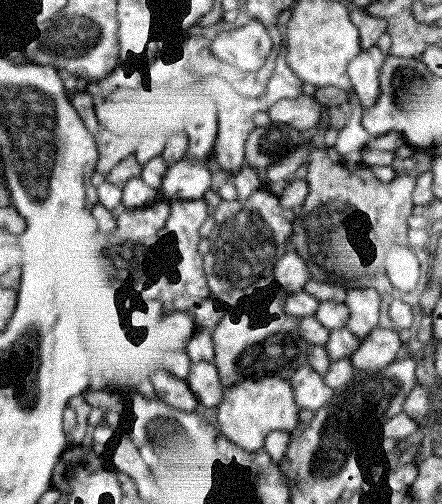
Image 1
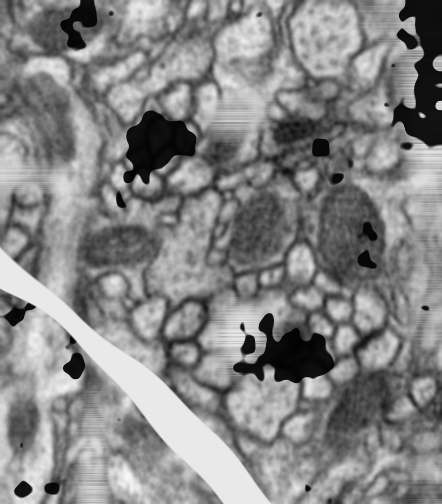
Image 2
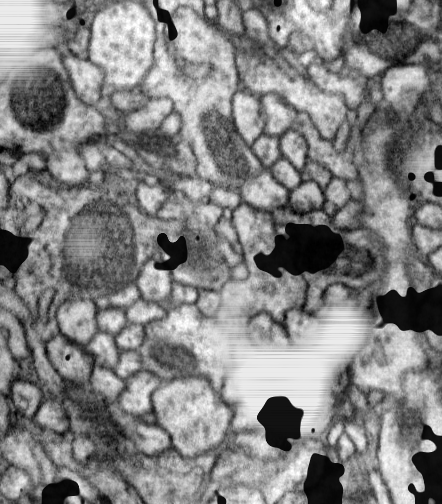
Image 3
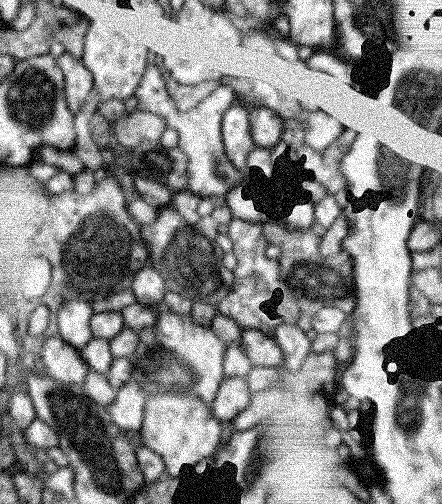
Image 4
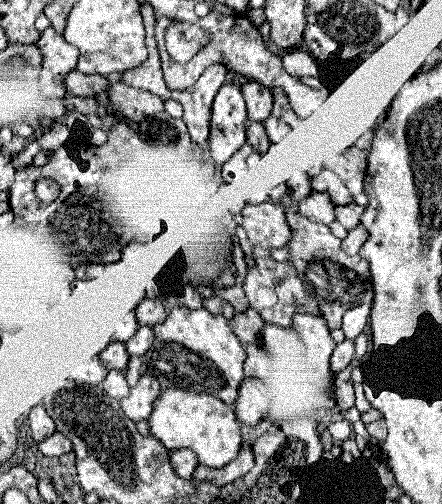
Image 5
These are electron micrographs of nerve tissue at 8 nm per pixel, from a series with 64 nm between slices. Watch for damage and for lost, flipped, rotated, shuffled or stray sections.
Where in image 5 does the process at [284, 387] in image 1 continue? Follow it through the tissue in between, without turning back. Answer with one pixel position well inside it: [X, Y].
[204, 424]

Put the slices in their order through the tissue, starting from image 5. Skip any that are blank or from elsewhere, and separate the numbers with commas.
5, 1, 4, 2, 3

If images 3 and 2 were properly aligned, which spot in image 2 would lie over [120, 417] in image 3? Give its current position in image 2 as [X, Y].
[331, 405]

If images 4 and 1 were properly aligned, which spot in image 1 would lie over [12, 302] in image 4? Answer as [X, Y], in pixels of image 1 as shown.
[426, 295]

